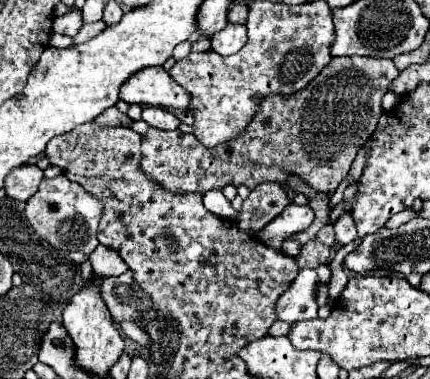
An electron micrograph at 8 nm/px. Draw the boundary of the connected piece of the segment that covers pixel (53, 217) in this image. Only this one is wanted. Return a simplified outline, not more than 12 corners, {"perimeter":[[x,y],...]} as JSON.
{"perimeter":[[66,176],[44,178],[26,202],[34,232],[88,256],[102,202]]}

